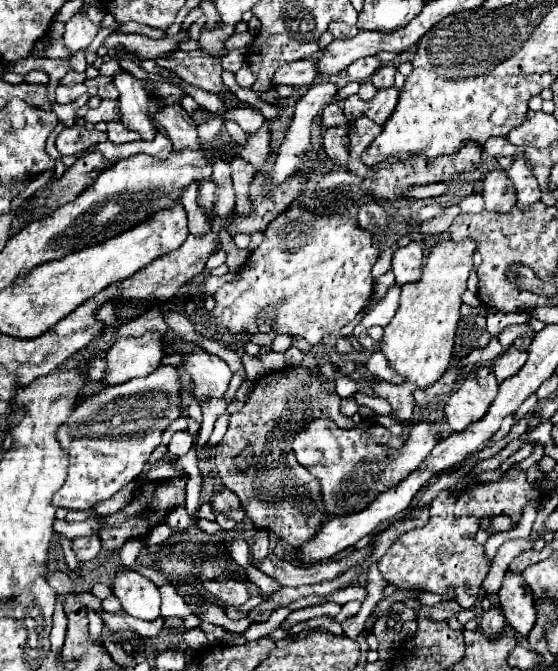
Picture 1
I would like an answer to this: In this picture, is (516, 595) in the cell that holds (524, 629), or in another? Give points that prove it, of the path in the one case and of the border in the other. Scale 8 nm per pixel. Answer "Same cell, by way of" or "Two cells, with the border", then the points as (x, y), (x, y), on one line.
Same cell, by way of (526, 612)

